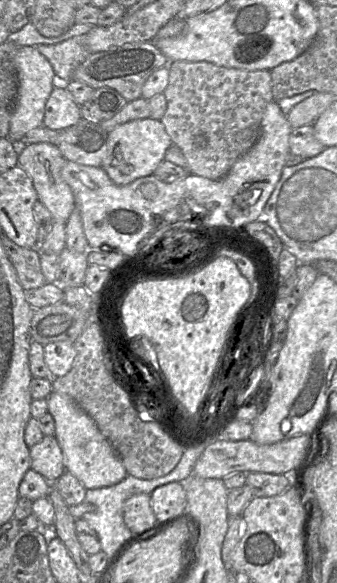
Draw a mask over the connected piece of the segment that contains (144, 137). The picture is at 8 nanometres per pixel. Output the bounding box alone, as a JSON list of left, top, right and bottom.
[101,118,172,186]

